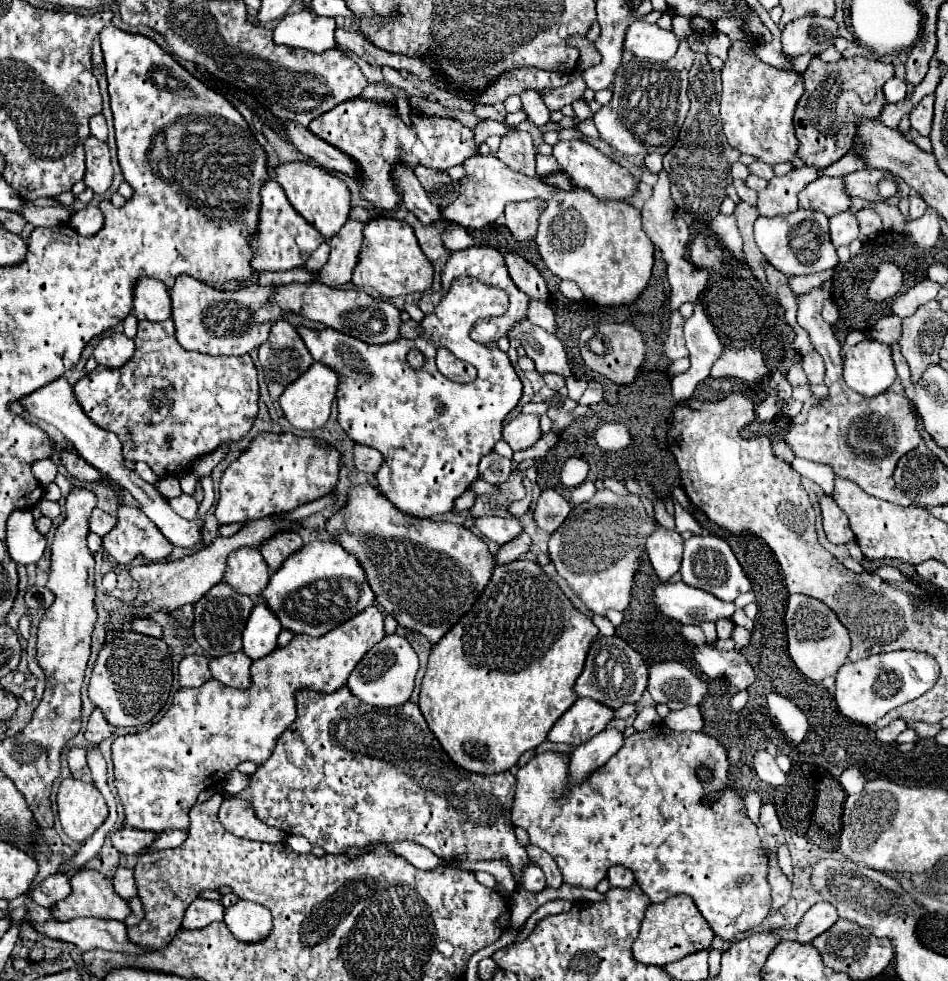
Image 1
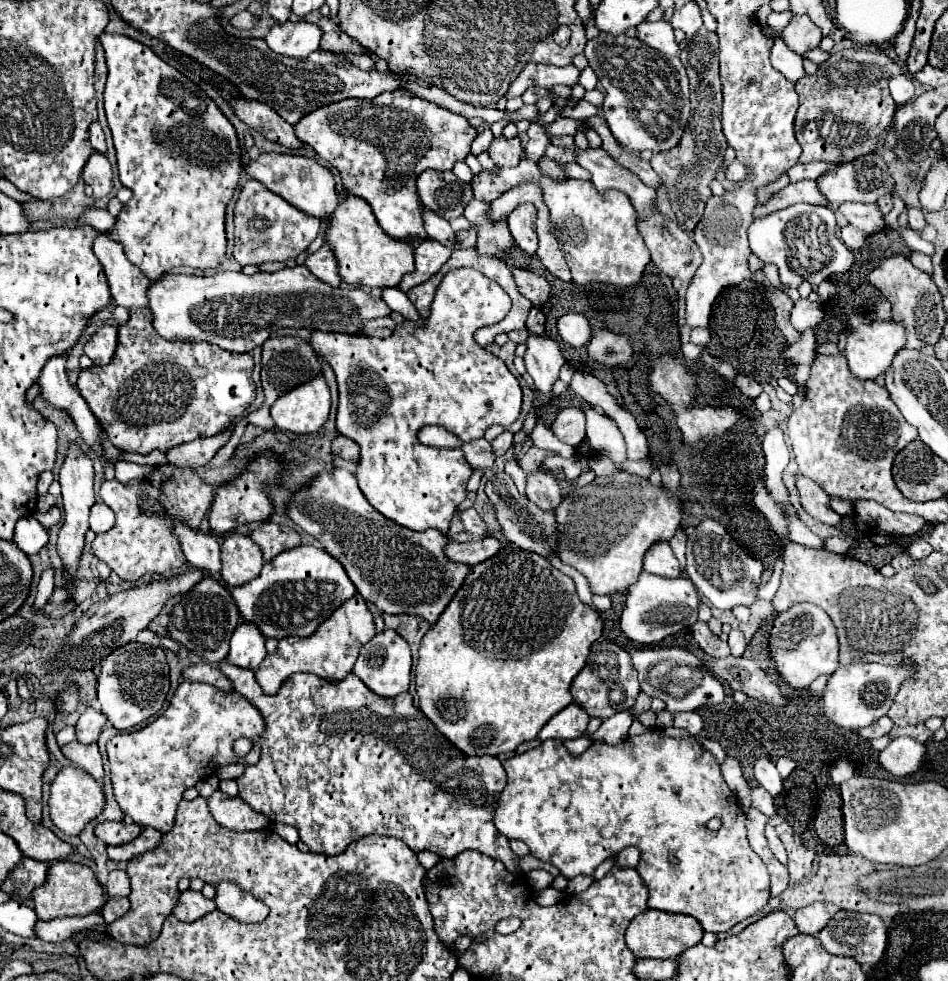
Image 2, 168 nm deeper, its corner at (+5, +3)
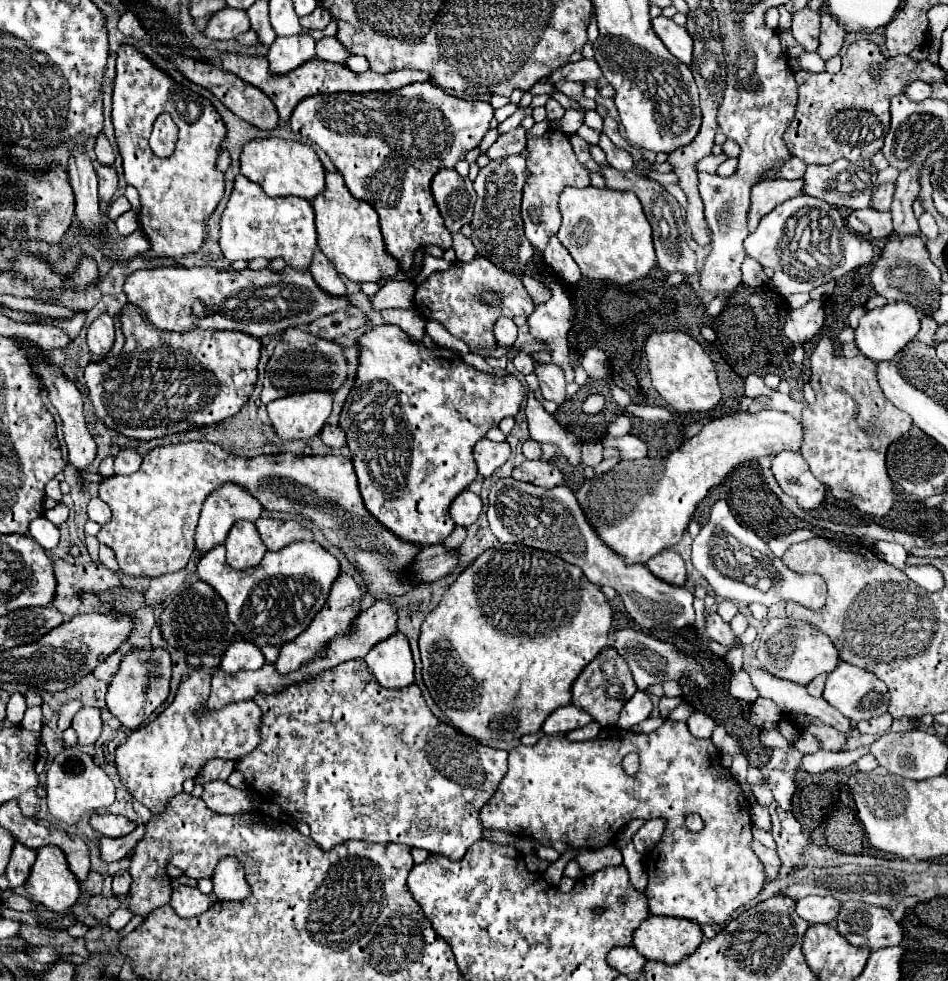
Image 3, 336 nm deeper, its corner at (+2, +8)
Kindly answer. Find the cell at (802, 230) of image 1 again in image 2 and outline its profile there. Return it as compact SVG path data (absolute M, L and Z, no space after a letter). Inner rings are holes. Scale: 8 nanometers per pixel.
M794 204L766 218L758 218L748 228L748 242L750 250L764 264L778 266L782 292L792 300L798 300L798 286L802 282L808 282L816 288L826 278L844 274L854 266L854 254L838 238L836 218L828 206Z

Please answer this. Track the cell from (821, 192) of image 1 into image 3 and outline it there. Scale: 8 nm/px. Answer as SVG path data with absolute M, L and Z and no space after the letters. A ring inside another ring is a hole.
M767 179L757 183L757 187L753 187L751 191L751 209L749 209L749 229L755 231L757 223L761 221L763 215L767 215L769 211L773 211L779 203L803 195L805 189L805 181L803 179L795 179L795 181L787 181L787 179Z

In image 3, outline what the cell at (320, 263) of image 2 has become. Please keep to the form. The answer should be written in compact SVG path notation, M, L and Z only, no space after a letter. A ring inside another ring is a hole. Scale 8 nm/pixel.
M315 249L315 253L313 253L309 271L321 289L325 289L327 293L333 293L333 295L345 295L345 283L341 281L335 267L329 263L329 259L319 249Z

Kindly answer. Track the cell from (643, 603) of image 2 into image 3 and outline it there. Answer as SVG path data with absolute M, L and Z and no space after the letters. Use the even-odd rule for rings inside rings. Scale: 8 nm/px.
M501 477L489 491L487 519L493 535L501 543L523 543L541 551L549 551L553 555L559 555L567 563L581 567L591 583L599 587L613 587L621 595L629 617L641 629L665 631L695 623L693 593L683 585L679 587L661 581L645 565L623 565L621 557L613 555L613 551L609 551L609 547L605 547L601 539L597 539L593 527L585 523L585 515L581 515L577 497L569 487L561 485L543 489L517 481L513 477Z

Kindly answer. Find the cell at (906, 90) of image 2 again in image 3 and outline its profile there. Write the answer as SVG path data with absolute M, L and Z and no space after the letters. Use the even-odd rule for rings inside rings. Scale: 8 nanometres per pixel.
M911 81L905 85L905 97L913 99L913 101L923 101L927 97L931 97L931 85L925 81Z

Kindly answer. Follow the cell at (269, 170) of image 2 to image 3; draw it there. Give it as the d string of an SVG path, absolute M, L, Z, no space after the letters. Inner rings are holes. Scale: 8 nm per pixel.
M255 139L247 143L241 151L241 173L251 181L259 183L269 197L287 197L295 195L311 201L321 191L325 191L325 169L317 153L303 143L285 141L285 139Z

